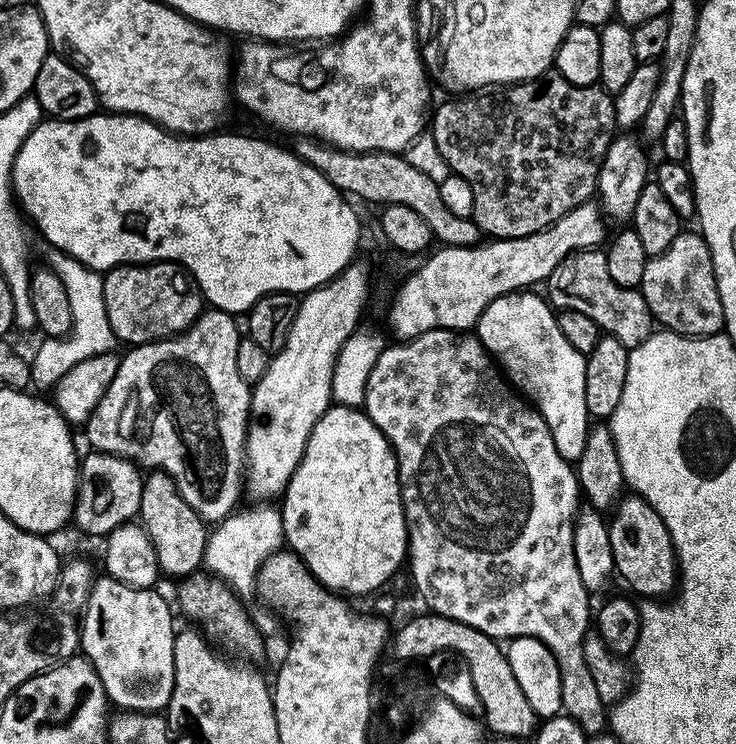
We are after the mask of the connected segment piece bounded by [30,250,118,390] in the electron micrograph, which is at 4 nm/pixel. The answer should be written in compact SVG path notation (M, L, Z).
M52 250L49 253L47 267L53 268L58 278L62 278L62 286L66 286L66 295L70 298L72 329L67 336L41 339L40 349L30 356L30 380L33 385L52 390L66 370L78 366L78 362L86 362L86 358L94 358L94 354L113 351L118 341L110 326L110 318L106 318L103 275L64 252Z

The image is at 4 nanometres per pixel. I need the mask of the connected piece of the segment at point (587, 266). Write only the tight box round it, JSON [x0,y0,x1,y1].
[546,247,654,350]

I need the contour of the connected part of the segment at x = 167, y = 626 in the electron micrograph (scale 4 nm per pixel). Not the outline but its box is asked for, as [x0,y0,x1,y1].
[80,575,174,714]

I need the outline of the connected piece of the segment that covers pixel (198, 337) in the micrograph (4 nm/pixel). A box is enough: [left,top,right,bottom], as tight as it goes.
[86,307,252,522]

